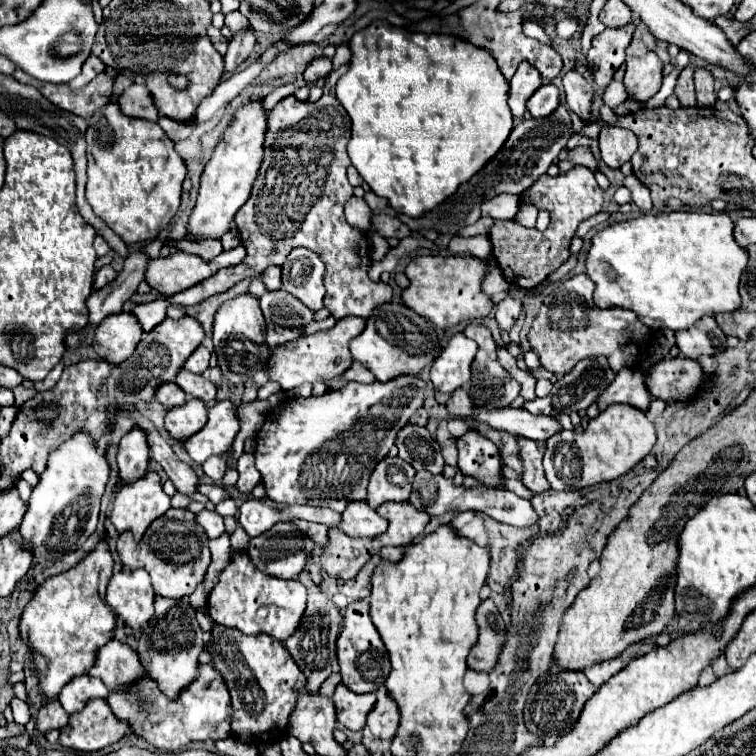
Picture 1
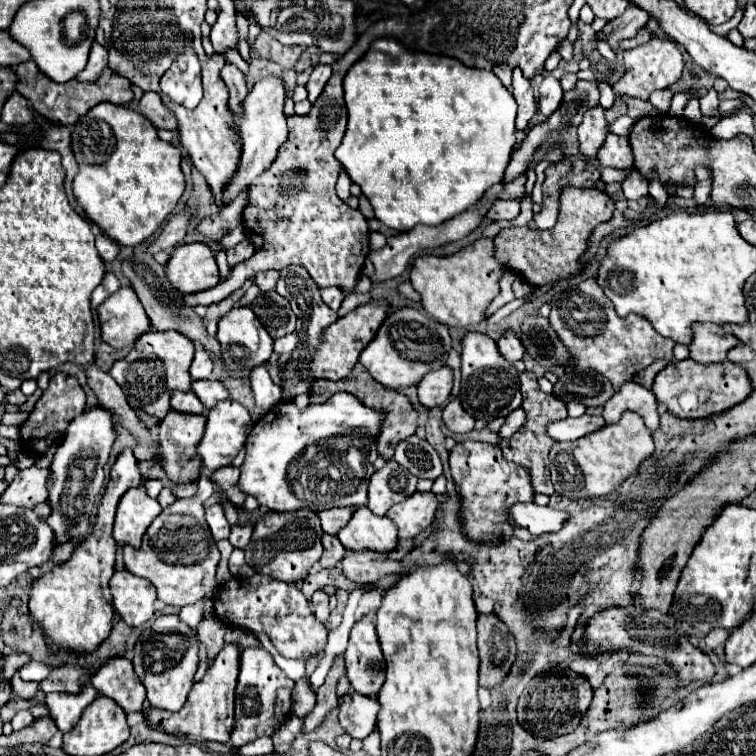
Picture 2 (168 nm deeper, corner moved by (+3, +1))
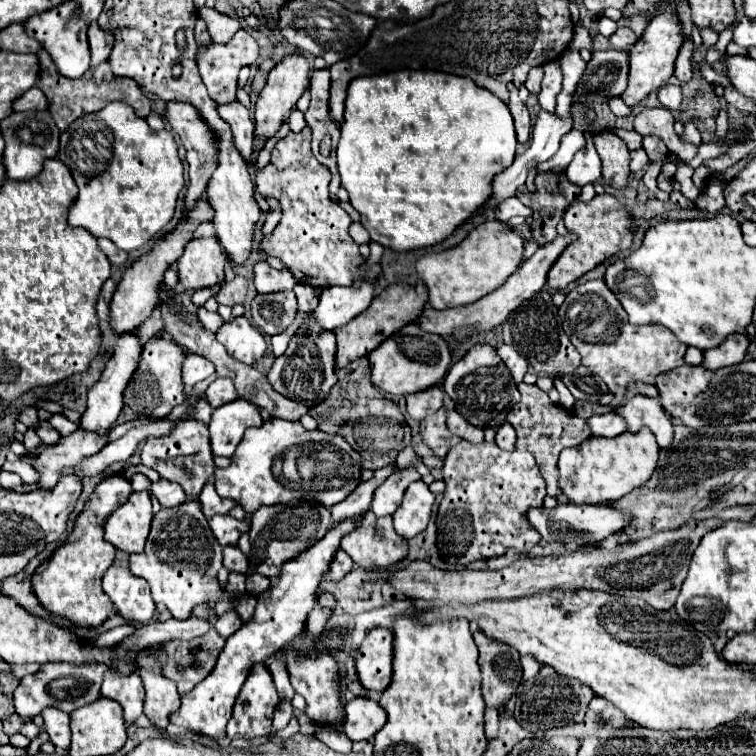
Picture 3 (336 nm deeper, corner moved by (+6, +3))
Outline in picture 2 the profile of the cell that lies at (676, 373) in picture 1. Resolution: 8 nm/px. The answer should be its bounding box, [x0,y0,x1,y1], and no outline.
[652,359,750,419]

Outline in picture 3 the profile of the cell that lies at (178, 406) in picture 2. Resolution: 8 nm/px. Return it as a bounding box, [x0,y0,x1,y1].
[191,399,213,423]

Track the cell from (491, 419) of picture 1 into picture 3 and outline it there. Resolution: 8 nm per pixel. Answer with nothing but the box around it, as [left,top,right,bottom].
[587,413,627,437]

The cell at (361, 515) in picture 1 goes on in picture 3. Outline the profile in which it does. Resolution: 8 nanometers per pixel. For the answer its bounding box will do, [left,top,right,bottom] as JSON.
[341,511,407,567]

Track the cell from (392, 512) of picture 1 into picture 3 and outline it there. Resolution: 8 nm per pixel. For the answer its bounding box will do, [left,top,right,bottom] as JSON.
[393,481,435,539]

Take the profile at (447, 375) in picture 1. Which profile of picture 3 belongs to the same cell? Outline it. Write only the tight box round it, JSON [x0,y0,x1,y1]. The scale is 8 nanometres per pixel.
[407,385,445,421]

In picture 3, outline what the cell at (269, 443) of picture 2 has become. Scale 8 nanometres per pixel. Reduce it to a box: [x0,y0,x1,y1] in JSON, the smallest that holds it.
[215,419,361,513]

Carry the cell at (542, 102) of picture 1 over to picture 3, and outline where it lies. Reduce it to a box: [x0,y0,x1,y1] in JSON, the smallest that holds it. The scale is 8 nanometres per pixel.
[539,63,561,113]

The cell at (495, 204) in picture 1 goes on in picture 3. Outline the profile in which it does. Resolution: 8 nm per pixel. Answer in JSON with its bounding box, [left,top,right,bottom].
[495,197,533,223]

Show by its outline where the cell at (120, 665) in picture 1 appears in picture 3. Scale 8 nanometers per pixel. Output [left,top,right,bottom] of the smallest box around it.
[101,669,145,723]

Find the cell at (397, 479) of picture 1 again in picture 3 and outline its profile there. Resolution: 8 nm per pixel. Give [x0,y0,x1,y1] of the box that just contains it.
[371,471,421,517]

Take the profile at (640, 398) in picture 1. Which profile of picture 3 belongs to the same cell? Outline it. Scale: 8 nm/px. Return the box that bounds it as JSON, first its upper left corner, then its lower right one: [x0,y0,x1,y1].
[615,395,673,447]

